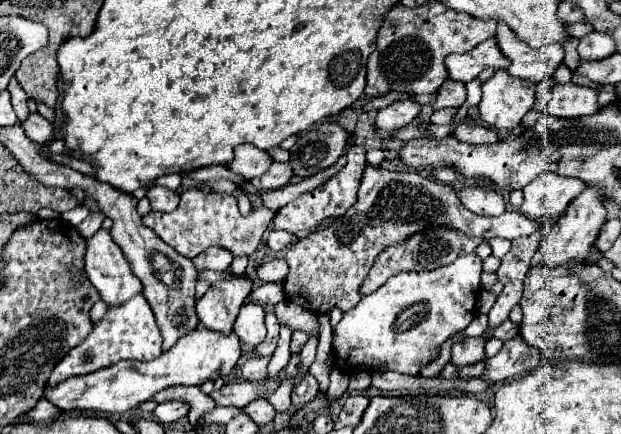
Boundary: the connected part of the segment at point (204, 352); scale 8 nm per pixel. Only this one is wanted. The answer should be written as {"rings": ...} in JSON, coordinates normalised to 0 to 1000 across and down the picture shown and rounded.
{"rings":[[[320,751],[317,760],[311,760],[311,770],[301,770],[298,779],[291,779],[291,788],[285,788],[285,797],[279,797],[279,806],[262,811],[246,834],[188,834],[188,843],[176,843],[176,853],[156,853],[156,862],[137,862],[137,871],[108,871],[108,876],[95,880],[92,889],[79,889],[79,894],[72,894],[69,912],[72,912],[72,922],[79,922],[95,945],[205,949],[205,945],[224,935],[227,926],[243,922],[246,908],[272,894],[272,889],[285,889],[285,885],[324,889],[337,876],[372,866],[382,834],[385,834],[385,825],[388,825],[388,802],[385,802],[385,779],[382,779],[378,765],[362,774],[362,770],[349,770],[346,760]]]}

